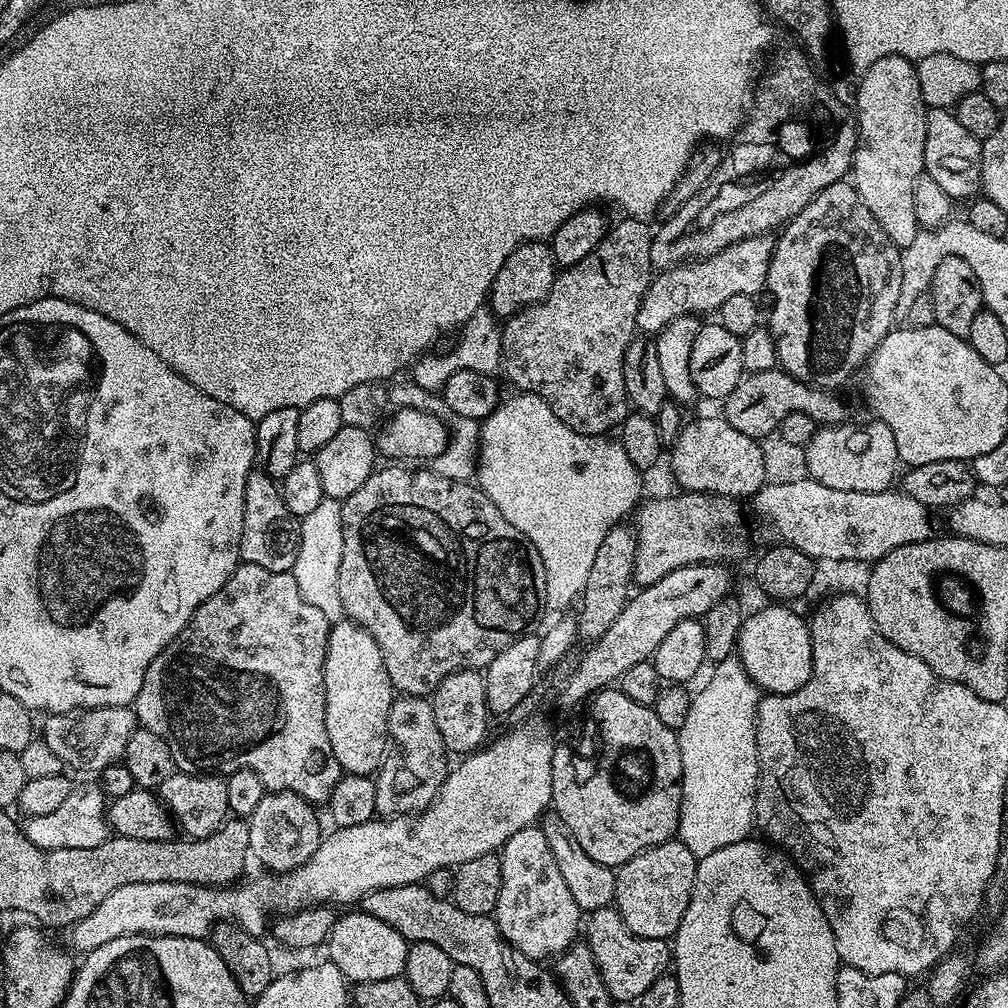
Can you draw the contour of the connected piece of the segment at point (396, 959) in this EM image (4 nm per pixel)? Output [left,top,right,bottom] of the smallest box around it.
[326,910,410,985]

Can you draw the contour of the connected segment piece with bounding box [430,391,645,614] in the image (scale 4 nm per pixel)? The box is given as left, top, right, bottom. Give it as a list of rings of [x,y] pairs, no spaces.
[[[522,391],[515,395],[509,400],[501,399],[481,424],[474,418],[452,416],[447,421],[450,435],[446,450],[431,461],[430,468],[440,476],[468,478],[476,468],[476,455],[480,452],[480,465],[476,468],[475,477],[478,486],[488,495],[490,502],[502,510],[506,522],[518,526],[518,530],[522,530],[525,538],[538,550],[542,566],[546,566],[546,609],[549,613],[562,614],[581,599],[590,566],[607,532],[641,503],[645,495],[644,480],[640,477],[643,475],[641,469],[630,462],[619,439],[578,434],[566,426],[554,410],[550,410],[544,397]]]

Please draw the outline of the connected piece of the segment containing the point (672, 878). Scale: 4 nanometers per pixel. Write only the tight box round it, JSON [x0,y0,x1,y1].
[614,838,697,940]

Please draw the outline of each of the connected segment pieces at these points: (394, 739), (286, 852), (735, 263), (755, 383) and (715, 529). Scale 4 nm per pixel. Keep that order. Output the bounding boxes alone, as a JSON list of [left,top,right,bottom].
[[375,696,448,818],[246,790,322,873],[637,235,776,334],[722,366,850,441],[632,494,748,585]]

